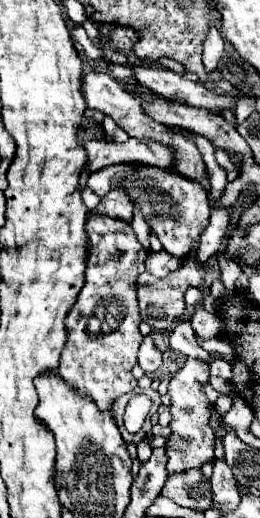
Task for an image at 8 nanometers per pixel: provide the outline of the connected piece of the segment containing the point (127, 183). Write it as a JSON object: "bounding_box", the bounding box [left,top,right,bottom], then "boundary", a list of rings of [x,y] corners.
{"bounding_box":[87,166,209,256],"boundary":[[[141,166],[141,170],[137,170],[135,180],[121,180],[121,182],[105,182],[103,180],[105,170],[93,172],[87,180],[87,186],[97,194],[97,196],[105,196],[109,192],[109,188],[115,184],[125,190],[125,194],[131,200],[137,200],[139,210],[145,218],[145,222],[149,224],[151,232],[159,238],[159,242],[163,244],[163,248],[171,254],[179,254],[179,256],[187,256],[187,252],[193,250],[193,246],[197,244],[201,232],[207,228],[209,224],[209,194],[201,184],[195,184],[195,180],[187,180],[185,176],[181,178],[165,178],[165,184],[155,184],[155,166]]]}

